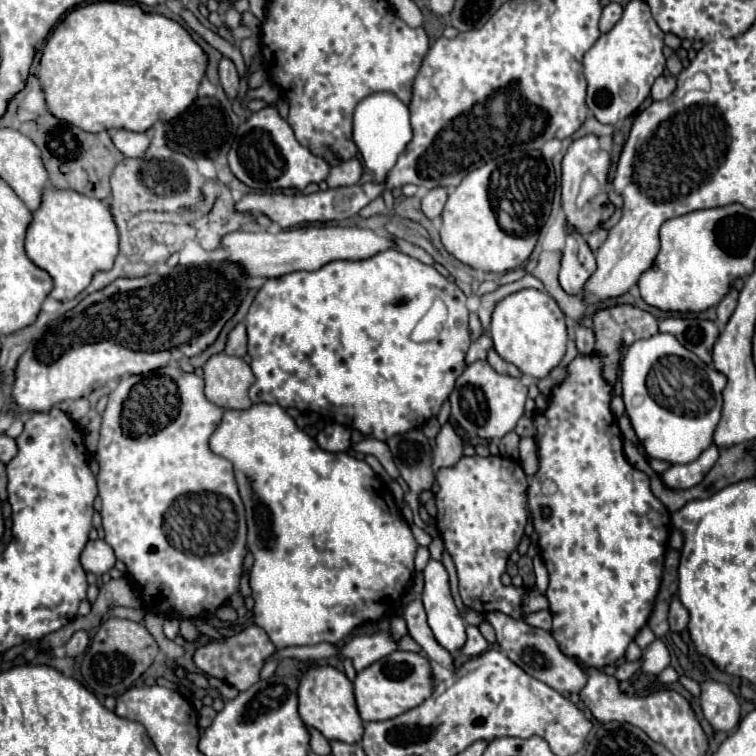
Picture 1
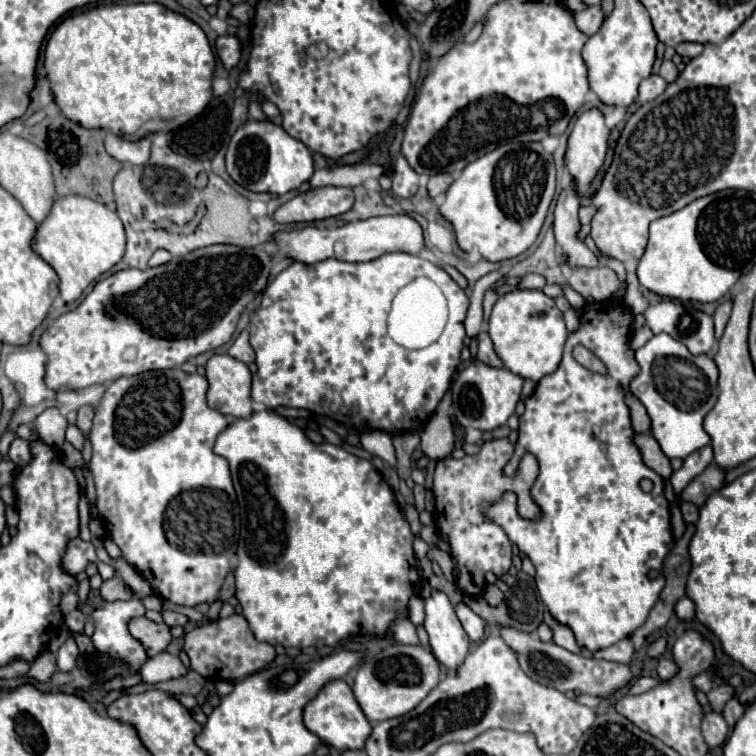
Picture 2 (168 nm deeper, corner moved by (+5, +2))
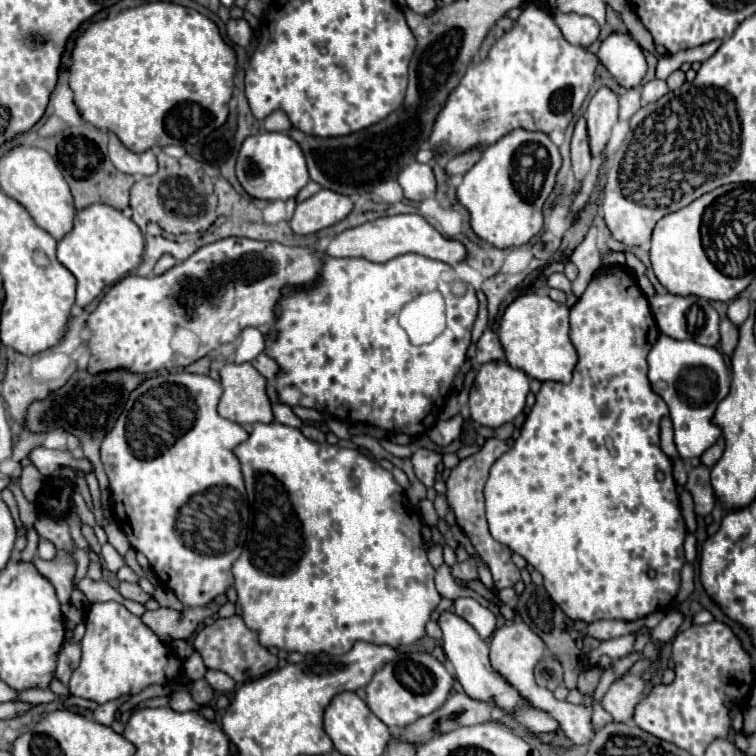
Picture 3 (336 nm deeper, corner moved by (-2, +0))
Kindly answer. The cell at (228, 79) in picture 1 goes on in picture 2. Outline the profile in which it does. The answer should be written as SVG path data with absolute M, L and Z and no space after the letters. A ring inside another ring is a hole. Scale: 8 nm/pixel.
M219 35L215 41L215 49L217 49L217 57L225 65L225 69L231 69L237 65L237 61L241 57L241 47L239 47L239 39L235 35Z

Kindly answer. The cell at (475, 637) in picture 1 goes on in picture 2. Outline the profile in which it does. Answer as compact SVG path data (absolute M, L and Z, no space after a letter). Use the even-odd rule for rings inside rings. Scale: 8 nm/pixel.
M457 603L455 613L457 613L459 621L463 623L469 639L471 641L481 641L483 633L485 633L485 621L477 613L473 613L465 603Z

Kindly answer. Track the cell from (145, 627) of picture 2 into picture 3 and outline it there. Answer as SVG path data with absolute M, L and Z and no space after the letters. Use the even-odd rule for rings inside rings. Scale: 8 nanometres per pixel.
M226 595L216 597L212 603L204 605L204 607L194 607L194 609L186 609L184 613L178 613L174 609L164 609L160 607L158 611L146 611L142 615L142 623L146 627L150 627L160 641L172 643L176 639L188 639L194 629L198 627L198 623L214 613L218 613L218 609L228 601Z

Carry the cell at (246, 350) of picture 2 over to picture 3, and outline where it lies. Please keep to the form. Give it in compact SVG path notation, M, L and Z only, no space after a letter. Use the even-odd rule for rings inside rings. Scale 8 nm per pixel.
M260 353L260 355L252 361L252 365L254 365L266 379L274 379L274 375L278 373L278 365L276 365L276 361L270 359L266 353Z

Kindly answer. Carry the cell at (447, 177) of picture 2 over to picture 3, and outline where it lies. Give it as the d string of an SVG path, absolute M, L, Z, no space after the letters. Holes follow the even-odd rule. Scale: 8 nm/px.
M476 149L476 151L470 151L468 155L456 155L452 157L448 163L446 163L446 173L452 177L452 175L464 175L468 169L474 167L474 163L480 159L480 153L482 149Z

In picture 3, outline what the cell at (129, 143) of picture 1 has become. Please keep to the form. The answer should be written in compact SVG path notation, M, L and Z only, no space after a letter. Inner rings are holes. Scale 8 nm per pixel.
M110 133L110 159L114 163L114 167L122 173L130 173L130 175L154 175L158 169L158 161L154 151L144 151L144 153L134 153L130 149L126 149L122 145L122 141Z

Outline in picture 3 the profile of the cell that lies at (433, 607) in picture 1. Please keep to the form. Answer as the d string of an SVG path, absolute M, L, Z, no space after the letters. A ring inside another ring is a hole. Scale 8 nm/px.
M442 611L438 617L438 625L442 629L442 649L446 659L452 663L454 671L456 671L456 679L460 681L460 685L464 687L464 691L468 695L472 695L472 699L496 699L498 705L506 711L516 711L516 717L520 719L520 723L524 723L524 727L528 727L530 731L536 733L544 733L544 731L556 731L556 721L550 715L544 715L544 711L536 711L532 707L524 707L520 695L516 695L514 687L508 687L508 683L504 683L504 679L500 679L500 675L496 675L496 671L492 671L490 663L488 663L488 643L480 639L480 635L476 635L474 627L470 623L466 623L460 615L452 613L452 611Z

